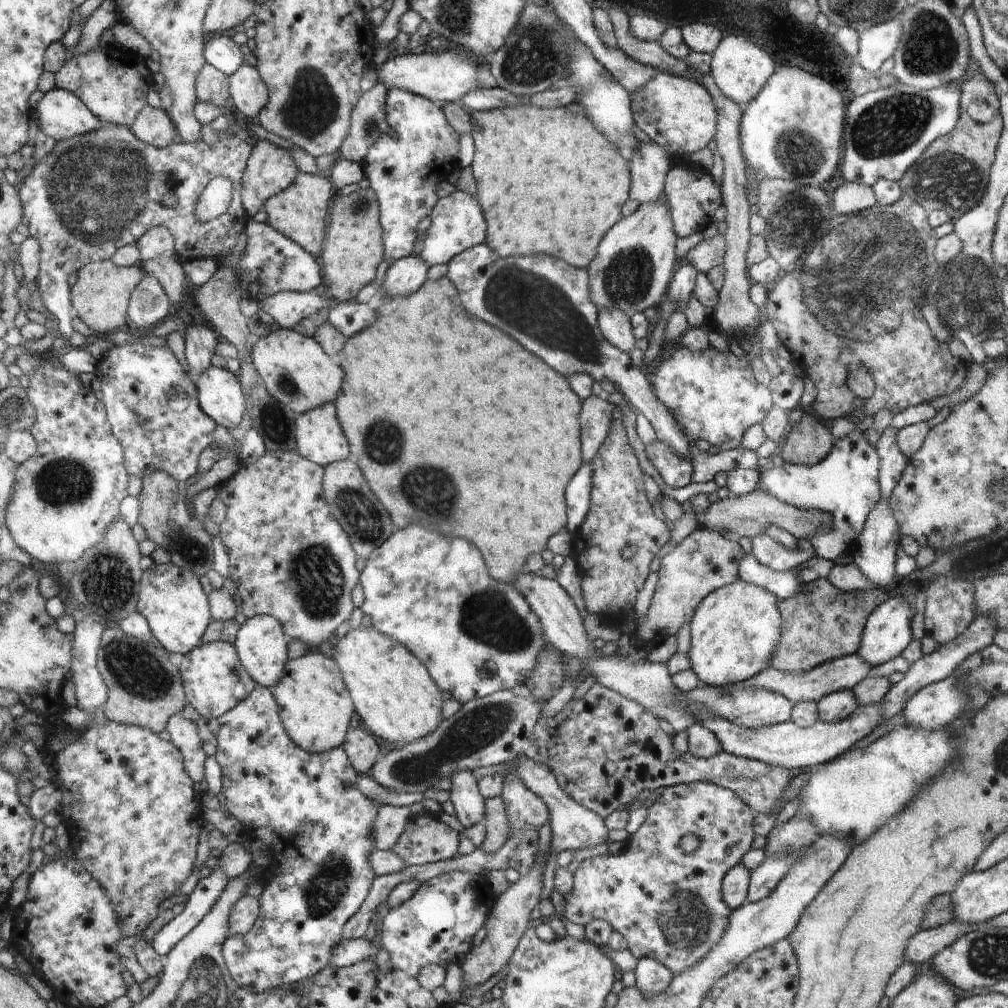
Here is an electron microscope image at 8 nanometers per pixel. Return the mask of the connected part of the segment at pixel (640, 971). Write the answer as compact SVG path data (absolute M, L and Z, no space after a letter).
M642 957L638 959L638 965L634 970L635 986L644 998L650 999L668 988L673 975L673 972L661 962L650 957Z

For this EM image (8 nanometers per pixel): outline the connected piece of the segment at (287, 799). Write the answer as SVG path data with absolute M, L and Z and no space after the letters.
M257 685L252 693L245 698L240 704L219 718L222 723L221 733L219 736L219 749L216 759L223 770L223 787L222 792L227 797L226 808L229 812L244 825L246 833L251 840L256 840L259 845L267 845L271 851L280 852L274 855L275 859L280 862L276 870L276 878L270 883L266 883L266 888L259 895L259 917L256 919L254 926L246 934L232 935L225 944L225 959L231 970L234 982L238 987L242 987L253 993L264 993L272 989L286 989L291 986L299 985L305 982L316 973L320 973L326 965L329 964L336 946L340 944L340 936L343 935L342 926L349 922L349 918L358 912L358 909L365 902L365 898L372 891L374 880L376 880L376 871L369 861L369 854L374 852L374 843L371 837L372 823L376 820L378 806L372 804L368 797L364 796L356 784L356 770L352 768L353 764L348 762L348 755L343 747L336 747L332 750L321 753L310 753L299 747L289 733L285 730L285 725L281 721L280 707L277 705L276 696L272 693L272 688Z

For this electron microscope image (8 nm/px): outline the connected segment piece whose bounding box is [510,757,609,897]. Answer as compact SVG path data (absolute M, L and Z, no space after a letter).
M524 757L520 758L520 760L516 759L511 766L510 774L517 776L529 791L533 791L534 795L538 795L546 803L546 806L549 807L549 813L552 815L550 821L552 831L551 845L549 857L543 872L543 881L546 882L546 890L542 890L542 893L548 897L553 888L555 888L554 877L555 870L558 868L558 854L562 850L568 850L568 848L572 850L578 848L580 850L580 848L588 848L598 843L607 842L609 830L606 828L605 820L601 816L574 802L570 798L570 795L567 795L560 788L556 777L546 764Z

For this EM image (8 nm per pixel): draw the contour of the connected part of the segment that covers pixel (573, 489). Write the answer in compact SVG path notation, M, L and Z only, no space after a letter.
M585 463L578 469L574 482L570 482L566 490L566 504L568 507L567 531L576 536L579 526L583 524L591 507L592 494L592 466Z

